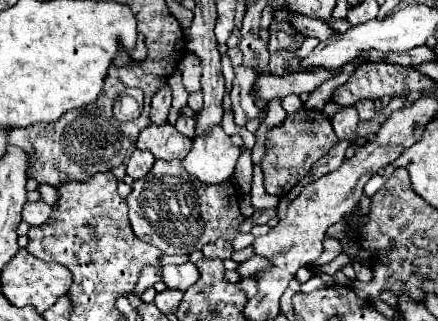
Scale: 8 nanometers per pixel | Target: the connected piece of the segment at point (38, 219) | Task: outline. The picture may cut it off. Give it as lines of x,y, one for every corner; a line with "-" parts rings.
28,201
22,209
22,221
26,221
28,225
42,225
50,219
50,211
52,207
46,205
44,201
38,201
38,203

